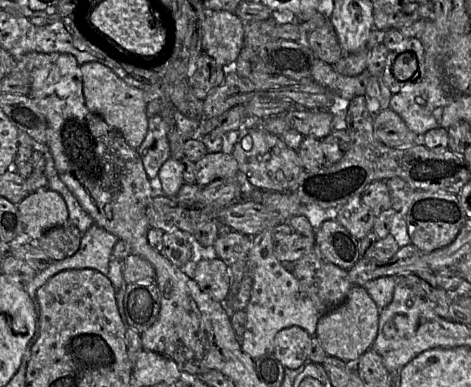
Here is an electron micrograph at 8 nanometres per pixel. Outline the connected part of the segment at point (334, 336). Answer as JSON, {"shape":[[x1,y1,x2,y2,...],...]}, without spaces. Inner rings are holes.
{"shape":[[353,286,340,306,319,318,316,335,326,353,355,364,372,347,376,339,380,310,364,286]]}

